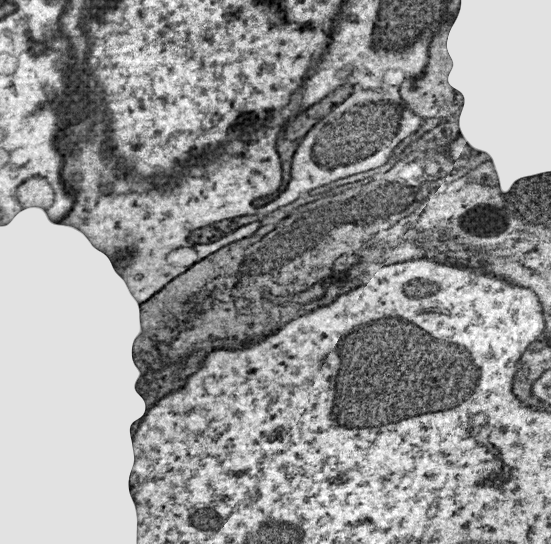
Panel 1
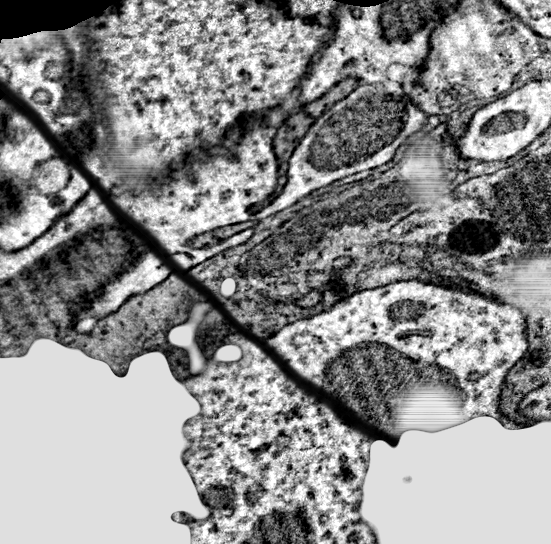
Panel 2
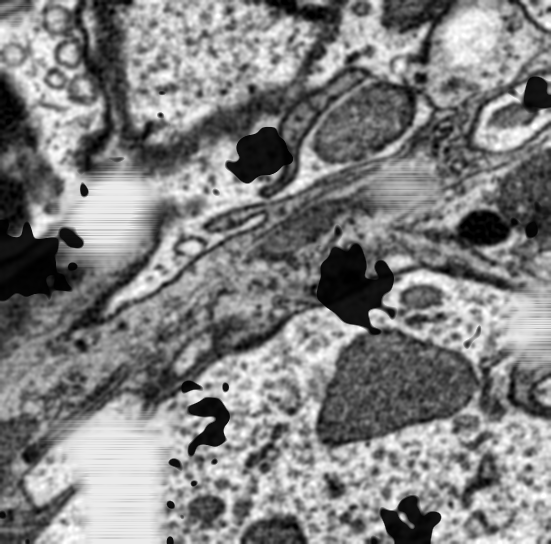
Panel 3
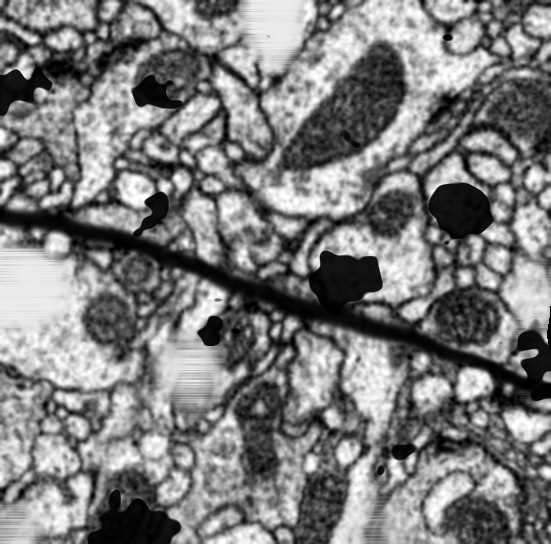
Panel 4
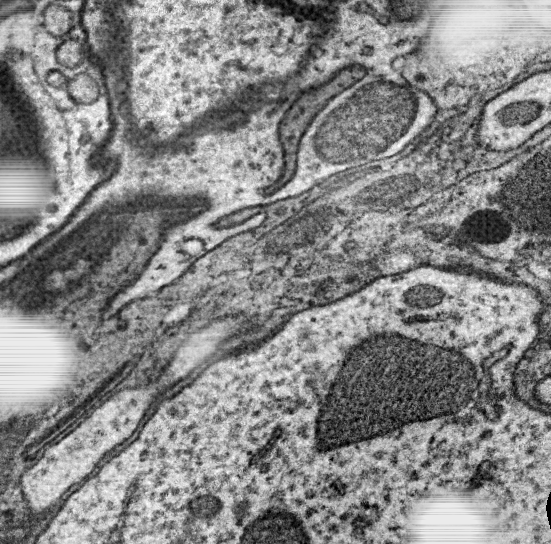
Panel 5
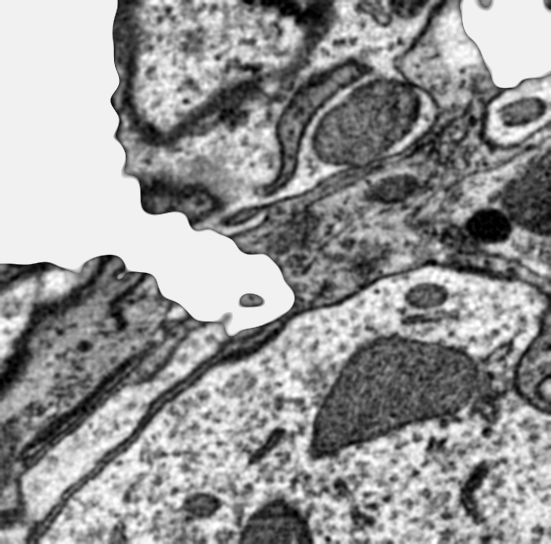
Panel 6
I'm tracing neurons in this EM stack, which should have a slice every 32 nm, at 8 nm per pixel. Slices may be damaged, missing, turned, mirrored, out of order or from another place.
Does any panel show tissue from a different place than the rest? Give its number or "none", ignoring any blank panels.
4

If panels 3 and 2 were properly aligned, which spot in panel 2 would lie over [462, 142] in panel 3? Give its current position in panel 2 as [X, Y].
[457, 148]

